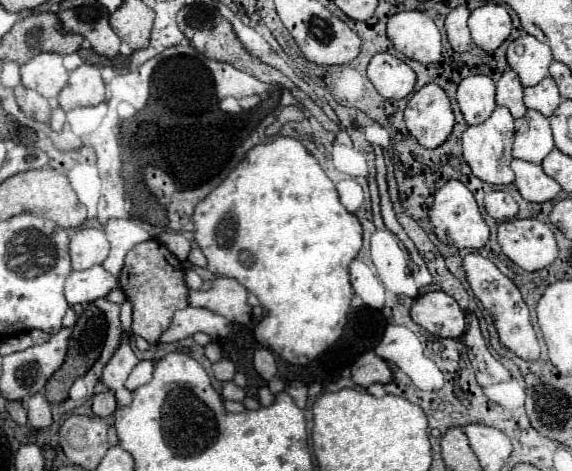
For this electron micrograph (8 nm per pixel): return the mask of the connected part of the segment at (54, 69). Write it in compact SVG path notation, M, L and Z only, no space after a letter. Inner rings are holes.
M40 53L20 67L22 85L42 93L50 103L58 103L62 87L68 83L70 73L84 64L80 53Z

